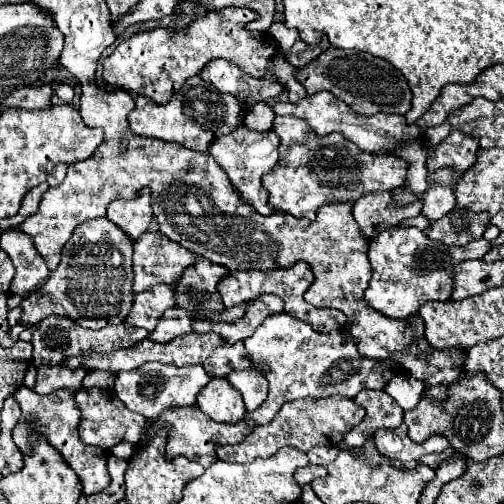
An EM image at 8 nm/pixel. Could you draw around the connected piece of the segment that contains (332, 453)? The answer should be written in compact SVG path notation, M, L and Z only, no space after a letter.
M314 447L308 451L308 459L310 463L318 463L318 465L328 465L336 459L338 449L336 447Z

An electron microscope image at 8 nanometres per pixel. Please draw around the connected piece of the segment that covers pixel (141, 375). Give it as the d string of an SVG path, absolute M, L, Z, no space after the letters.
M146 363L132 371L120 371L116 375L114 393L118 399L134 413L140 413L148 419L158 419L162 411L170 407L192 407L196 405L196 395L200 389L210 381L204 367L200 365L188 365L188 367L174 367L164 363Z

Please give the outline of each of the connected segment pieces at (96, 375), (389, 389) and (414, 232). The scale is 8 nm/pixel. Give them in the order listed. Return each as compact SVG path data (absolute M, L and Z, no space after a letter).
M90 371L84 377L84 387L98 387L98 389L112 389L114 375L108 375L106 371Z
M402 373L396 374L394 379L384 387L384 391L396 401L404 411L414 409L420 401L420 393L426 389L426 383L415 377Z
M394 227L372 239L368 259L372 263L372 279L364 291L364 301L390 319L406 319L428 301L450 299L452 267L466 259L482 259L490 251L486 239L476 239L466 247L448 247L430 239L416 227Z

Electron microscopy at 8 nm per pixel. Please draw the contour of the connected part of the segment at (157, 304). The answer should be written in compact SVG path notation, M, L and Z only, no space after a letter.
M158 283L156 287L148 287L148 291L136 293L136 299L134 299L132 311L128 313L126 323L134 327L144 327L148 333L152 333L156 329L160 315L172 307L176 307L174 285Z

